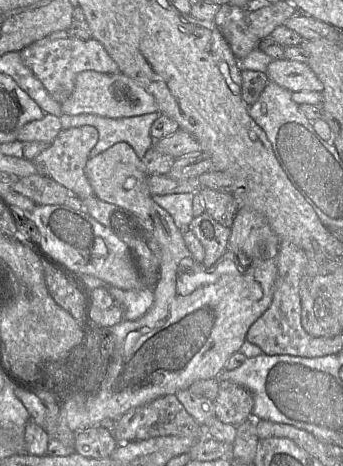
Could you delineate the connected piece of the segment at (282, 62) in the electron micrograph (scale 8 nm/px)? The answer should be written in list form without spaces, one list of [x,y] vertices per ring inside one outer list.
[[[287,59],[273,60],[267,68],[266,75],[270,81],[292,93],[300,91],[322,92],[323,83],[308,64]]]

